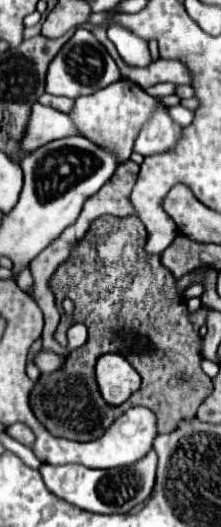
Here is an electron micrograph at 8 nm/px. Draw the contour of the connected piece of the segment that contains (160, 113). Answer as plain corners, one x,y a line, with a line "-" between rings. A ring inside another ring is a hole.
157,102
153,116
143,124
133,144
133,152
139,152
143,156
167,152
169,148
177,146
177,140
181,140
181,132
183,126
169,116
167,106

